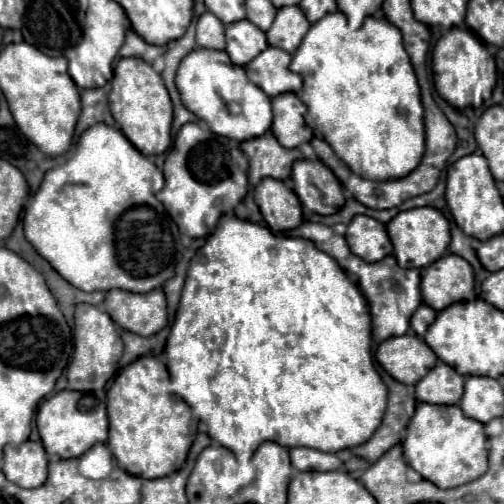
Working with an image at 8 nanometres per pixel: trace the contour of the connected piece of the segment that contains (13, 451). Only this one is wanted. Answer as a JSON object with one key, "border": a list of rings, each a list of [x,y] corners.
{"border":[[[25,441],[17,447],[5,447],[5,461],[3,461],[3,475],[19,487],[39,487],[47,479],[47,453],[39,441]]]}

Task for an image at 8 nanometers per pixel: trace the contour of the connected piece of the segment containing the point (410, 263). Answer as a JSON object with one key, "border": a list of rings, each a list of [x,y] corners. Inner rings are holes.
{"border":[[[415,207],[409,211],[397,213],[389,223],[387,223],[387,233],[393,243],[393,253],[405,269],[409,267],[427,267],[433,261],[437,261],[441,255],[445,255],[447,245],[451,241],[449,235],[449,221],[443,217],[441,211],[433,207]]]}

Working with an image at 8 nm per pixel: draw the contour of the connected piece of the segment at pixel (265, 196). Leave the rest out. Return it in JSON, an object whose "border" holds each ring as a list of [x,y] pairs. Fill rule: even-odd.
{"border":[[[263,179],[255,187],[255,203],[271,231],[295,229],[301,223],[301,203],[297,195],[279,179]]]}

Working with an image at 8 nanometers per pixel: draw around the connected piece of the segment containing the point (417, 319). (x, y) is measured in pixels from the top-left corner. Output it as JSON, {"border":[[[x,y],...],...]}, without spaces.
{"border":[[[421,305],[421,307],[413,313],[413,317],[411,317],[411,331],[413,331],[415,335],[423,337],[425,331],[427,331],[427,327],[435,321],[435,317],[437,317],[437,311],[435,311],[435,309],[431,309],[429,305]]]}

